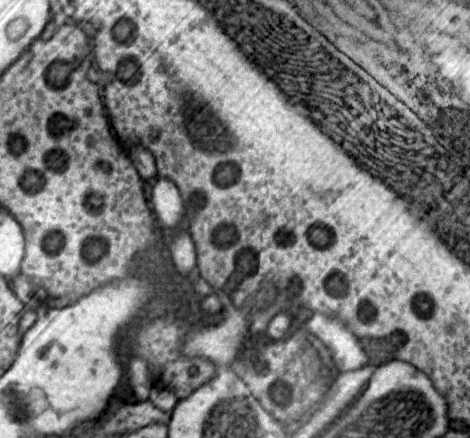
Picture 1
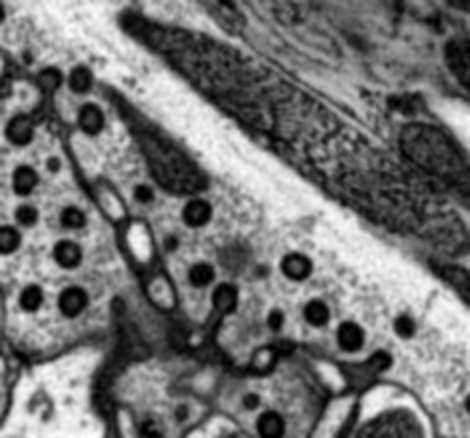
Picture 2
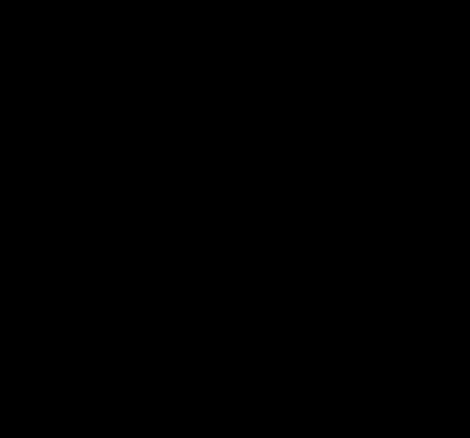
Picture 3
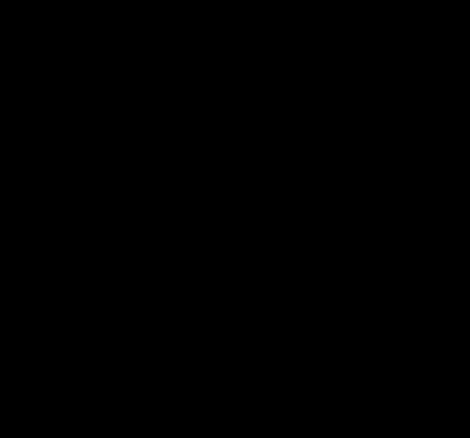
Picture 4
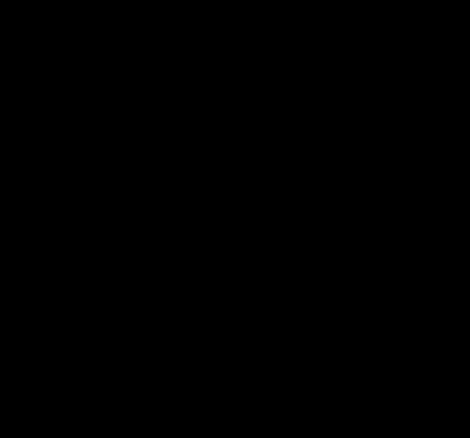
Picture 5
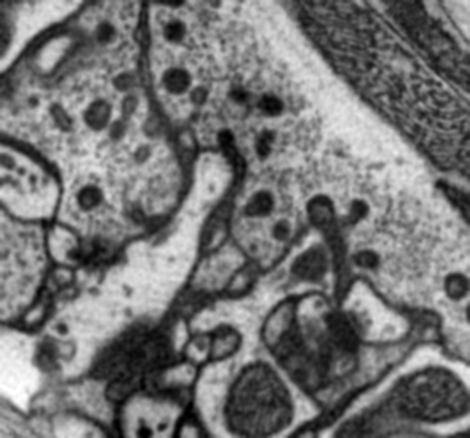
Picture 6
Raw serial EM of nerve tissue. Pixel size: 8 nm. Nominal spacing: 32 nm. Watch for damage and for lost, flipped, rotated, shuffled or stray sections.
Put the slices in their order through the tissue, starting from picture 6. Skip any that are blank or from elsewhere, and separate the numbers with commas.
6, 1, 2

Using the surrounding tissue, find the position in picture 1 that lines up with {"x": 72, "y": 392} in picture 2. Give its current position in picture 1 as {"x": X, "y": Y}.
{"x": 85, "y": 340}

